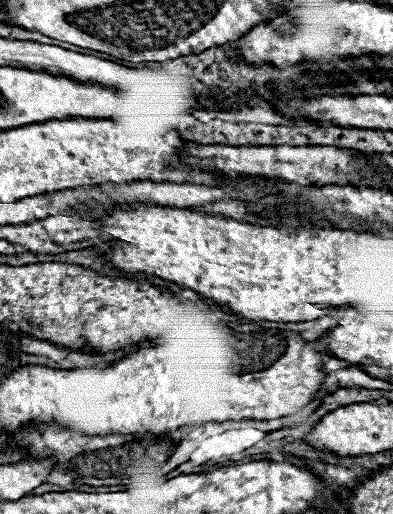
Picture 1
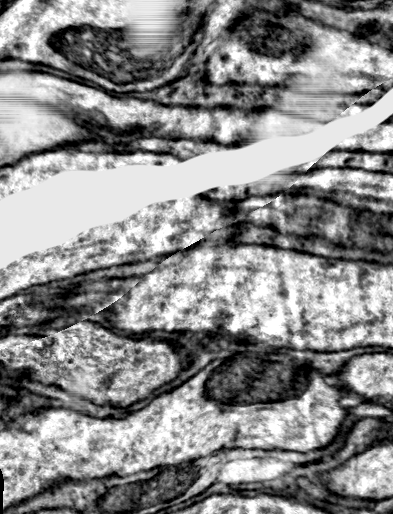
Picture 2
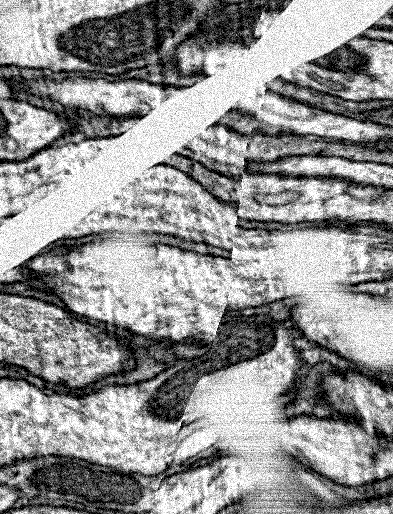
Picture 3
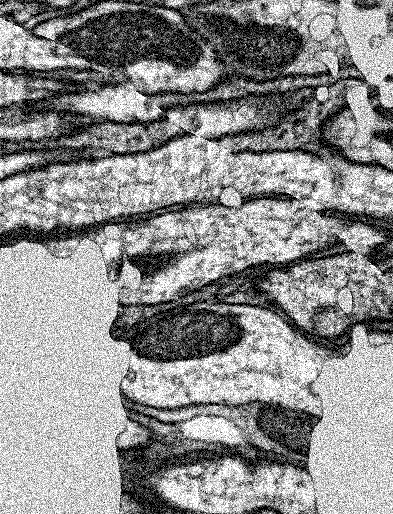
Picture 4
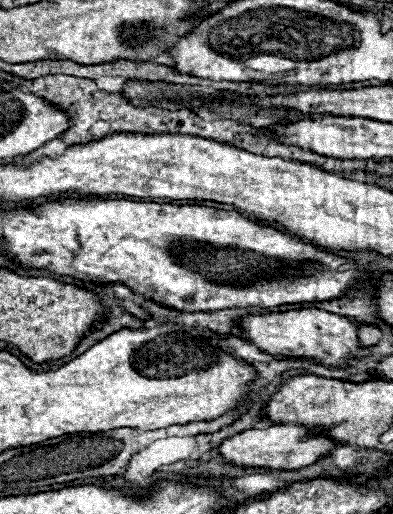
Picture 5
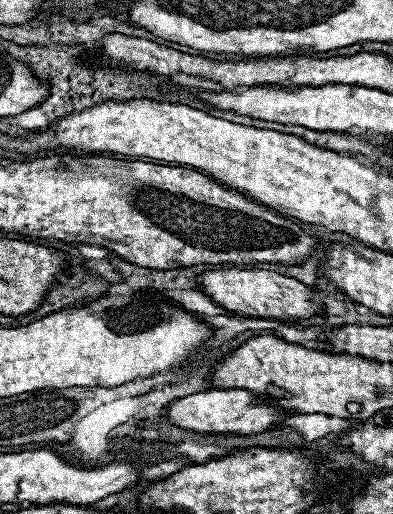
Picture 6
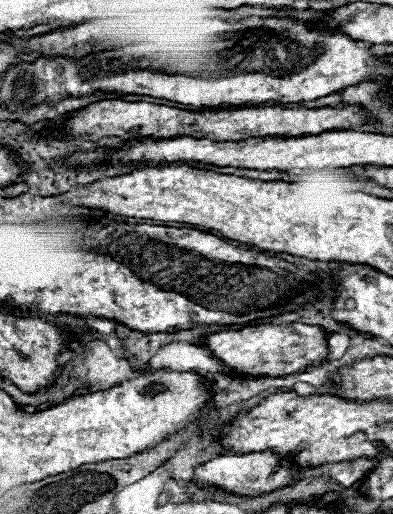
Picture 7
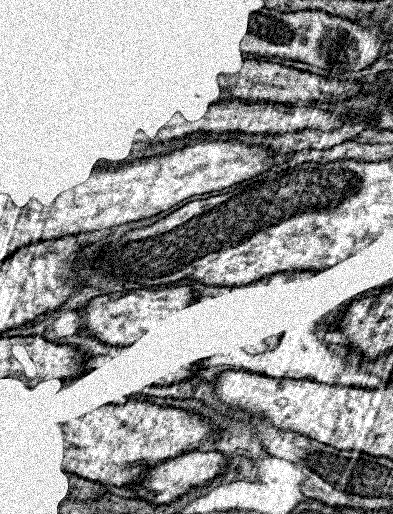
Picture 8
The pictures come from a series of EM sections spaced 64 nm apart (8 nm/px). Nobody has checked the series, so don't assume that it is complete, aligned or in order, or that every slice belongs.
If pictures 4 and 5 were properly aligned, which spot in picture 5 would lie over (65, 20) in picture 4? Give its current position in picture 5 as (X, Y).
(350, 11)

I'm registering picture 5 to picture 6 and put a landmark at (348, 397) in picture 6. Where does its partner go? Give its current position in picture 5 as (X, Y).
(375, 427)

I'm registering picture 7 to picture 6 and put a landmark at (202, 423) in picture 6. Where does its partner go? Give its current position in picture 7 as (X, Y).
(247, 480)

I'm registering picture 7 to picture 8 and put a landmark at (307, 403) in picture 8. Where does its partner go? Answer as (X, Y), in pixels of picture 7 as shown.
(92, 425)

